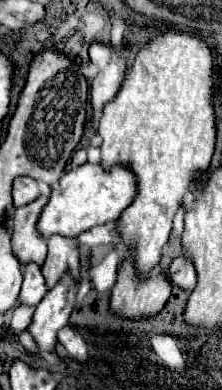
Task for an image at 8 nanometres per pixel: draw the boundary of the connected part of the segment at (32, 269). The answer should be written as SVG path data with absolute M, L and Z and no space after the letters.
M29 263L23 271L23 287L19 293L19 305L35 307L45 297L45 279L41 275L41 269L33 263Z

